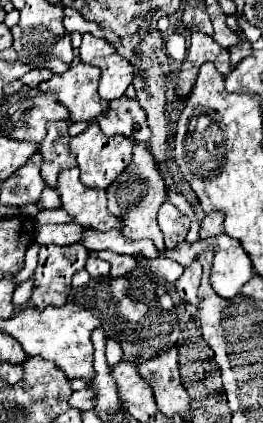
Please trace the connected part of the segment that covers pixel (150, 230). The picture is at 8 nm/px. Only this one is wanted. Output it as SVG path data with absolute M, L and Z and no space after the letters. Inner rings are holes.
M135 143L133 145L131 163L117 177L117 181L113 181L113 185L109 185L107 199L109 199L109 211L117 213L117 217L121 217L125 221L125 229L121 229L125 237L129 237L129 239L151 239L159 251L165 249L163 233L157 225L157 211L167 201L167 189L165 189L163 175L159 173L159 167L157 167L151 151L149 151L149 143Z

